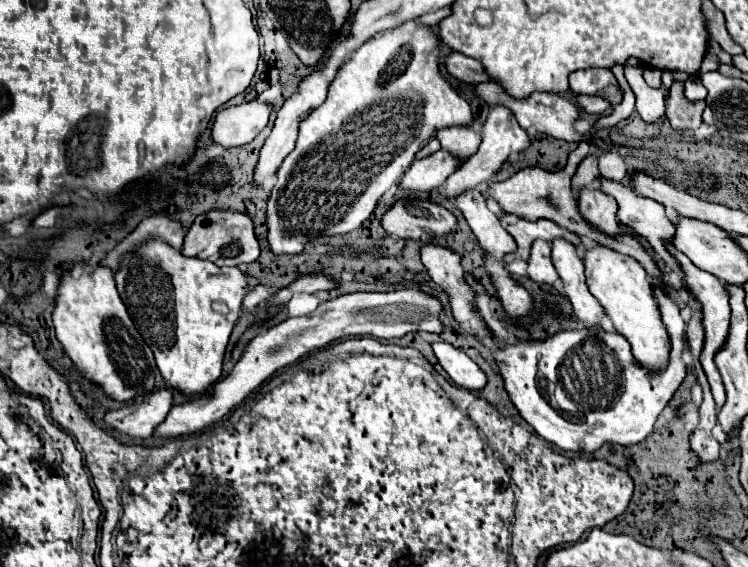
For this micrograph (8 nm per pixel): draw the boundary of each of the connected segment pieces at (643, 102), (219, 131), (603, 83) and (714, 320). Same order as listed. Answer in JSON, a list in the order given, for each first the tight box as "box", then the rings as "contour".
[{"box":[624,66,673,122],"contour":[[[624,66],[624,76],[628,84],[632,86],[636,94],[636,110],[642,116],[644,122],[656,122],[656,120],[667,120],[665,115],[665,93],[673,83],[673,76],[670,71],[662,72],[662,86],[650,88],[644,82],[642,68],[636,66]]]},{"box":[210,100,272,148],"contour":[[[258,100],[232,108],[222,108],[214,118],[210,138],[214,144],[222,148],[244,146],[252,142],[260,134],[260,130],[268,124],[270,112],[272,108]]]},{"box":[570,68,622,106],"contour":[[[588,68],[588,70],[580,70],[580,72],[572,72],[570,88],[576,94],[600,94],[600,96],[608,98],[612,102],[612,106],[622,100],[622,92],[620,92],[620,86],[618,86],[614,74],[604,68]]]},{"box":[676,252,730,410],"contour":[[[676,252],[676,258],[680,260],[680,264],[684,264],[684,274],[686,274],[686,280],[688,280],[688,288],[692,288],[692,292],[696,292],[696,296],[700,296],[700,304],[704,304],[706,338],[704,338],[704,350],[700,354],[700,362],[702,362],[702,368],[706,372],[706,378],[710,382],[716,408],[720,410],[724,400],[726,400],[726,392],[724,392],[724,384],[720,380],[720,372],[718,372],[718,368],[714,364],[714,356],[724,346],[724,340],[728,338],[728,330],[730,330],[730,302],[728,302],[728,294],[724,290],[724,284],[720,284],[720,280],[716,280],[714,276],[708,276],[708,272],[700,272],[700,268],[696,268],[682,252]]]}]

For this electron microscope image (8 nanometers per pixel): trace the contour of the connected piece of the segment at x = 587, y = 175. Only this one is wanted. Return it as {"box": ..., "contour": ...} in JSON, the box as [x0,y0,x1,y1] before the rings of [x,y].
{"box":[572,156,600,192],"contour":[[[586,156],[582,162],[580,162],[580,166],[578,166],[578,170],[576,170],[576,174],[572,176],[572,188],[574,188],[574,192],[576,192],[576,188],[582,188],[582,186],[592,186],[592,188],[598,188],[600,186],[600,170],[598,170],[598,158],[596,156]]]}

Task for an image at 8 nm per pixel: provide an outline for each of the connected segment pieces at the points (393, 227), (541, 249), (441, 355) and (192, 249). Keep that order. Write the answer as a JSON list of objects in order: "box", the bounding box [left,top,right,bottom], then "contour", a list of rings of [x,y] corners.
[{"box":[380,200,456,240],"contour":[[[398,200],[384,212],[380,222],[388,234],[394,234],[404,240],[408,240],[408,238],[420,240],[420,236],[424,232],[432,234],[432,236],[442,236],[442,234],[454,230],[454,226],[456,226],[456,218],[452,212],[448,212],[444,206],[428,202],[428,200]]]},{"box":[528,240,558,284],"contour":[[[534,240],[528,258],[528,276],[540,284],[554,284],[558,280],[556,268],[552,268],[550,260],[550,242]]]},{"box":[432,342,486,390],"contour":[[[434,342],[432,350],[434,350],[434,356],[438,358],[440,366],[446,370],[446,374],[454,380],[456,386],[466,388],[466,390],[484,388],[484,384],[486,384],[484,372],[460,348],[454,348],[452,344],[446,344],[446,342]]]},{"box":[182,210,260,266],"contour":[[[210,210],[200,214],[184,238],[182,252],[186,256],[196,256],[212,260],[216,266],[236,266],[240,262],[254,262],[260,256],[260,244],[254,234],[254,222],[250,216],[234,210]]]}]

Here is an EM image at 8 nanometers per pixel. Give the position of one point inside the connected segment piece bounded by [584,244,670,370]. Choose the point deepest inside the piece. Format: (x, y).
(618, 282)

